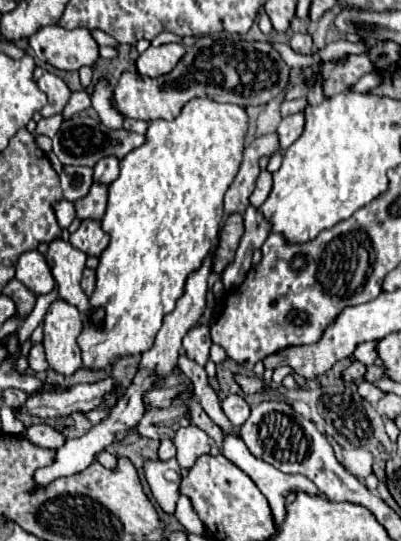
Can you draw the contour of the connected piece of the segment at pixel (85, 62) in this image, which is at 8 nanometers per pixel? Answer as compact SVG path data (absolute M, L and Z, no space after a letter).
M49 25L39 29L29 45L35 57L63 71L79 71L81 67L93 67L99 59L99 45L85 27L63 29Z

